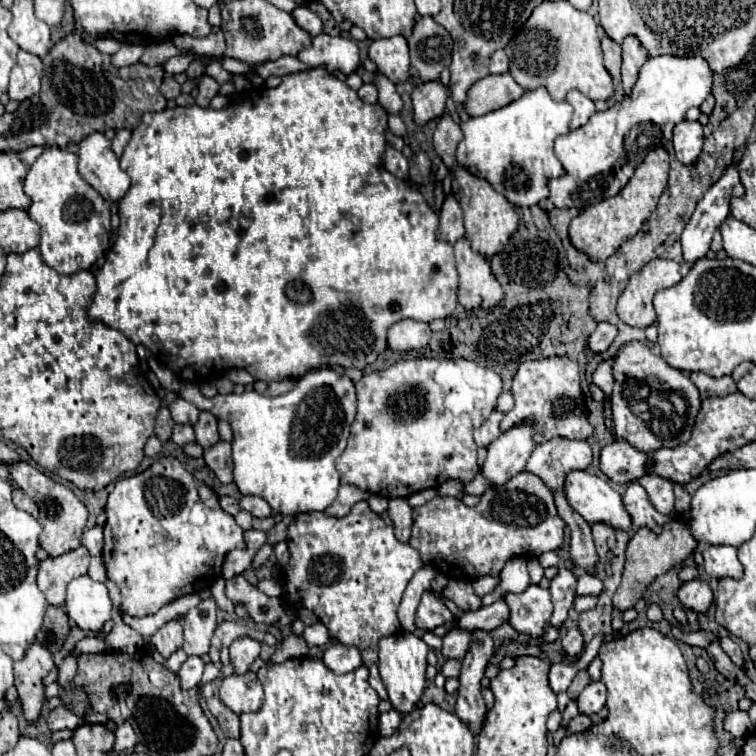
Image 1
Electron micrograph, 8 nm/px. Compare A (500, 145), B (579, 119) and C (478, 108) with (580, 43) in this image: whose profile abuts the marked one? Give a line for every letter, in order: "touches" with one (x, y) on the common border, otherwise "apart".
A: touches (547, 91)
B: touches (580, 92)
C: touches (516, 81)

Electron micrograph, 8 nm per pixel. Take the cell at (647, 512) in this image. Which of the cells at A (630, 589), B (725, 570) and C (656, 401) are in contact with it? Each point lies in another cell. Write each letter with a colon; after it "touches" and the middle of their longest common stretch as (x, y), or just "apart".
A: touches (650, 528)
B: apart
C: apart

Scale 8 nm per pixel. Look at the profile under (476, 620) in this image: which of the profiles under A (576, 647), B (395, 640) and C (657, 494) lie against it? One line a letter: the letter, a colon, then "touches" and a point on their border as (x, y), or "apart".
A: apart
B: apart
C: apart

